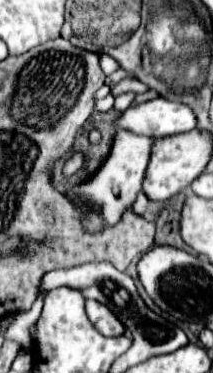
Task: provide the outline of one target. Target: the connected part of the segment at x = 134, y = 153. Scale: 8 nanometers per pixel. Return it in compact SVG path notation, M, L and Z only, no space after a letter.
M118 129L116 135L114 135L112 151L106 157L104 165L96 171L96 175L90 181L78 185L72 193L68 193L68 197L74 199L74 201L90 201L90 203L98 205L96 207L98 213L94 211L86 219L86 229L90 229L94 233L94 231L102 229L104 223L114 225L122 217L126 207L130 207L136 201L136 195L142 191L142 183L144 183L146 169L148 169L148 163L150 163L152 143L154 143L154 139L150 139L150 137L128 133L126 129Z

